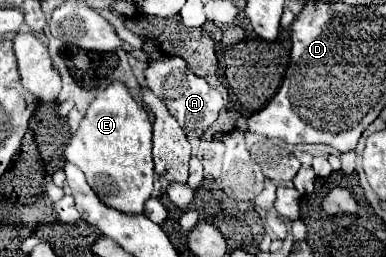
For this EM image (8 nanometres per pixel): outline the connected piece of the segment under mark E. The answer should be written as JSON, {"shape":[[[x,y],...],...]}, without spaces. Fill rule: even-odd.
{"shape":[[[111,81],[91,101],[63,157],[85,173],[87,183],[105,205],[127,213],[143,213],[143,203],[151,197],[155,179],[151,135],[153,125],[147,109],[131,97],[123,81]]]}

